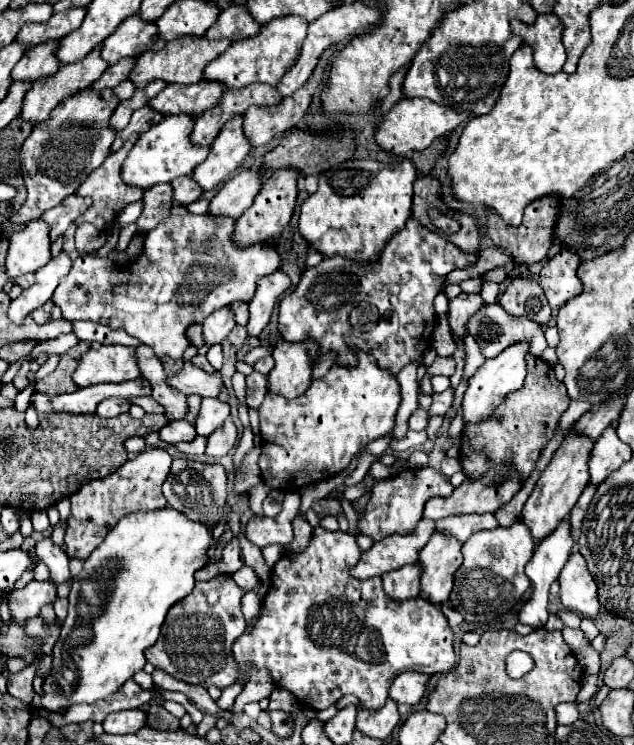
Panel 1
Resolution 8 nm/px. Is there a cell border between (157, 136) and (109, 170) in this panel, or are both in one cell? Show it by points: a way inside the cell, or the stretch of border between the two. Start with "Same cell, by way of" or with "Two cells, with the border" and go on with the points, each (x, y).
Two cells, with the border (139, 135), (139, 139), (135, 142), (127, 159), (123, 162), (121, 178), (125, 184), (142, 188), (144, 191)

